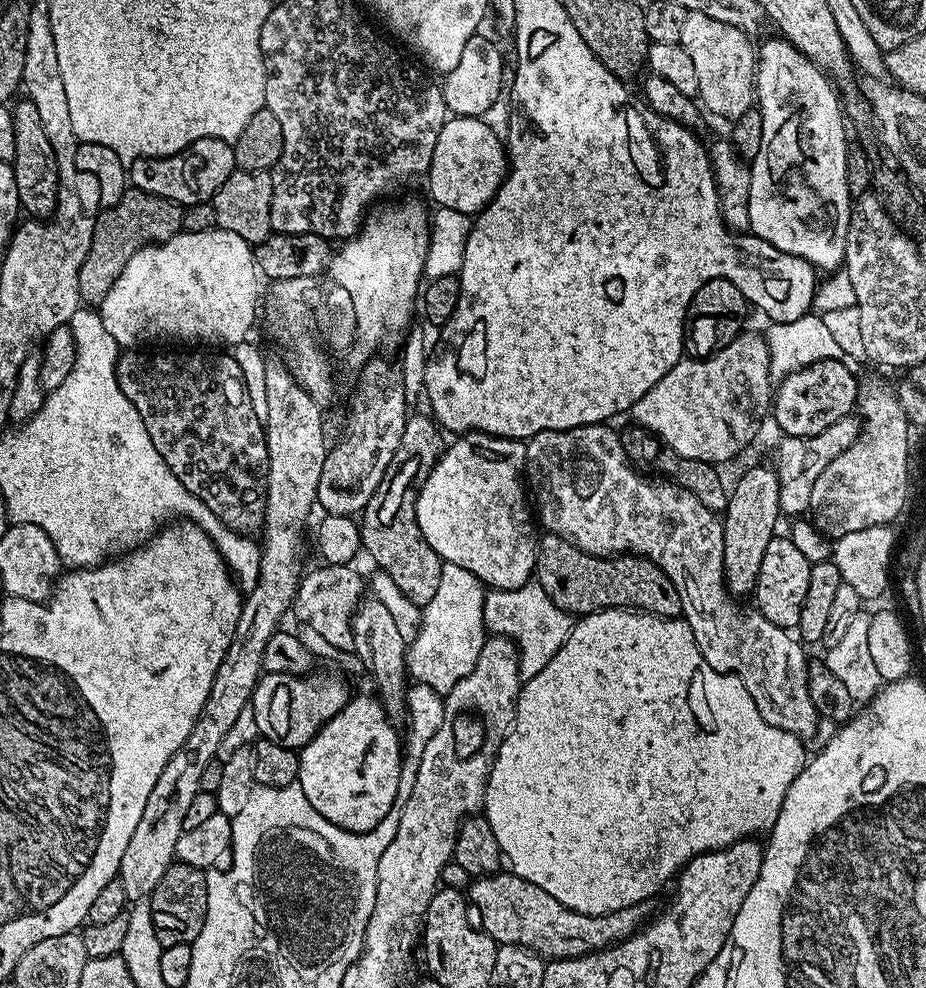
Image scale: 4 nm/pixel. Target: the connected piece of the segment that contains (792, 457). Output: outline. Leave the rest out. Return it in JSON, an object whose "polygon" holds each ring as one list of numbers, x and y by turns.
{"polygon":[[855,415,834,422,834,426,826,426,822,434,817,436,784,436,776,448,776,477,780,483,780,511,785,517,800,518,810,509,810,494,814,494,814,482,818,482,818,474,842,454,860,437,861,421]]}

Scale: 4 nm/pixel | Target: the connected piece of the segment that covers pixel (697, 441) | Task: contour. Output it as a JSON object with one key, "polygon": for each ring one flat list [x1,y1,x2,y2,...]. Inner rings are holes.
{"polygon":[[741,331,725,348,719,348,707,358,681,358,638,403,630,409,635,423,660,437,660,443,687,460,701,460,723,466,732,460,752,440,764,415,769,415,774,400,774,381,768,366,768,342,756,332]]}

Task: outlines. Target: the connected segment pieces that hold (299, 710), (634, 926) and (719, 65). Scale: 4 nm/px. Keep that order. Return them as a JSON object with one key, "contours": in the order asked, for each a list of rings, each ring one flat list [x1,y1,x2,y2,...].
{"contours":[[[291,672,261,675,250,701,250,716,252,712,256,728,263,739,287,748,305,748,322,725,330,722,334,714,348,705,350,691,342,677,316,675]],[[501,870,495,874,485,874,471,881,466,895,471,907,480,915,479,927,497,945,517,944,529,948,549,960,569,960,598,952,602,948,611,948,613,944,630,938,648,923,654,909,651,903,626,906,617,912,591,916,578,910,570,910,550,898,542,886,526,882,526,878,512,875,511,871]],[[690,12,679,44,694,61,694,70,698,73,698,100,707,111,709,108,714,115,733,121,753,108,758,52,745,32,701,12]]]}

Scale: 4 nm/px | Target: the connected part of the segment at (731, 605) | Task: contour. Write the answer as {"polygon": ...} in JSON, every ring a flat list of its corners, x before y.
{"polygon":[[607,423,587,424,570,430,546,430,534,434,527,441,526,450,526,484,530,496,536,499,534,512,539,523,544,523,545,533,561,536,570,541,578,550,586,550,586,554,595,556,619,556,631,554,645,556,654,562,674,582,678,594,684,599,682,619,688,623,694,634,694,642,719,672,730,672,750,690,750,698,754,698,754,706,758,706,758,714,770,722,770,726,778,726,790,734,801,738,821,723,821,716,816,712,807,689,808,665,805,645,789,629,774,626,755,607,739,608,737,601,728,591,724,581,724,522,717,513,711,512,694,494,685,488,669,482,664,478,647,480,636,465,628,459,626,450,620,441,620,432,608,428]]}

